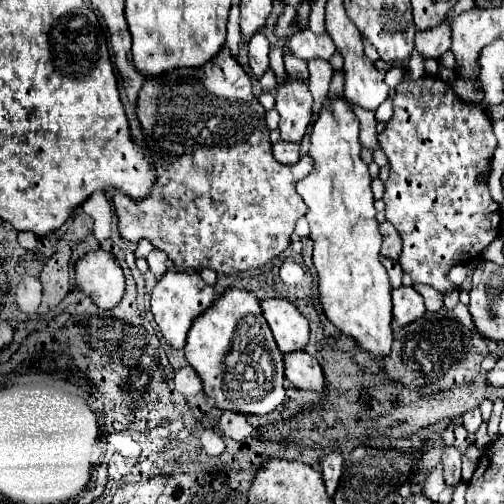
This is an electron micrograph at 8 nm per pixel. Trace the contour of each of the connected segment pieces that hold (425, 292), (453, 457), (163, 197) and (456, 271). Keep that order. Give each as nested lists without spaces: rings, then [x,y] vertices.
[[[414,284],[414,288],[416,288],[416,292],[424,298],[424,304],[426,304],[426,308],[434,308],[434,310],[440,310],[444,304],[442,304],[442,294],[438,292],[438,290],[434,290],[434,288],[430,288],[430,286],[426,286],[426,284]]]
[[[448,446],[444,450],[444,456],[442,456],[442,466],[444,466],[444,480],[446,480],[446,486],[456,486],[462,478],[460,478],[460,452],[458,448],[454,446]]]
[[[224,46],[222,52],[218,54],[218,58],[214,62],[208,62],[204,66],[198,68],[180,68],[168,74],[162,74],[158,78],[146,78],[144,88],[140,90],[138,96],[138,106],[136,106],[136,114],[138,120],[142,124],[144,130],[144,140],[148,150],[154,156],[154,170],[156,170],[156,182],[150,190],[150,194],[140,200],[140,202],[130,202],[130,204],[118,204],[116,202],[116,216],[118,216],[118,232],[124,240],[138,244],[142,238],[146,238],[154,248],[162,250],[168,254],[168,258],[174,262],[176,272],[186,272],[186,270],[194,270],[200,272],[204,268],[210,268],[214,272],[222,272],[222,274],[236,274],[236,272],[246,272],[258,266],[268,264],[272,258],[276,258],[278,254],[282,254],[288,246],[290,246],[290,236],[294,232],[294,224],[298,218],[306,216],[306,204],[302,202],[302,198],[296,194],[296,184],[298,180],[302,180],[306,174],[310,174],[312,170],[312,158],[304,156],[298,164],[294,166],[284,166],[278,160],[272,158],[272,144],[270,144],[270,130],[266,126],[264,114],[266,110],[262,108],[262,104],[258,104],[258,100],[252,94],[252,84],[250,84],[250,76],[244,72],[244,68],[234,60],[234,56],[230,54],[230,48]]]
[[[458,264],[458,266],[452,266],[452,270],[450,270],[450,282],[454,282],[456,286],[460,286],[464,280],[466,280],[466,276],[468,276],[468,266],[466,264]]]

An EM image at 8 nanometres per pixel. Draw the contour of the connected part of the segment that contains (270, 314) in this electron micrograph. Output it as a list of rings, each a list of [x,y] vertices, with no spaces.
[[[268,298],[260,302],[266,322],[274,334],[278,348],[288,354],[296,350],[304,350],[310,338],[310,324],[302,316],[302,312],[282,298]]]

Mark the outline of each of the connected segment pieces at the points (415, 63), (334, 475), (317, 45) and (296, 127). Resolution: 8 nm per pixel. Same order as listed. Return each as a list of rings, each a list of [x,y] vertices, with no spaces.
[[[412,54],[408,66],[410,66],[412,78],[420,78],[424,74],[424,58],[422,58],[422,54]]]
[[[332,450],[330,454],[320,458],[320,468],[322,468],[322,478],[326,484],[328,496],[332,496],[338,488],[338,480],[342,476],[342,454],[338,450]]]
[[[300,30],[300,32],[296,32],[292,36],[290,50],[298,58],[304,58],[304,60],[314,60],[314,58],[330,60],[330,56],[334,54],[336,46],[334,46],[332,38],[328,36],[328,32],[314,34],[312,30]]]
[[[288,74],[284,84],[276,88],[276,110],[280,112],[280,132],[286,142],[300,142],[312,116],[312,94],[306,82]]]

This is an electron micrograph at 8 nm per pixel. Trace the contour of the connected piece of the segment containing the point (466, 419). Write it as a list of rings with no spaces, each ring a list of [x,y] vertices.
[[[472,408],[462,416],[462,424],[466,426],[468,432],[476,432],[478,426],[482,424],[482,416],[480,416],[480,408]]]

